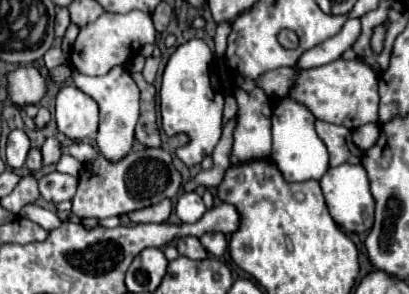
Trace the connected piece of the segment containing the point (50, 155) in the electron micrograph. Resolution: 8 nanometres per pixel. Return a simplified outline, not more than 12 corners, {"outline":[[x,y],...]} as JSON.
{"outline":[[47,138],[41,152],[45,166],[57,164],[61,144],[57,138]]}

